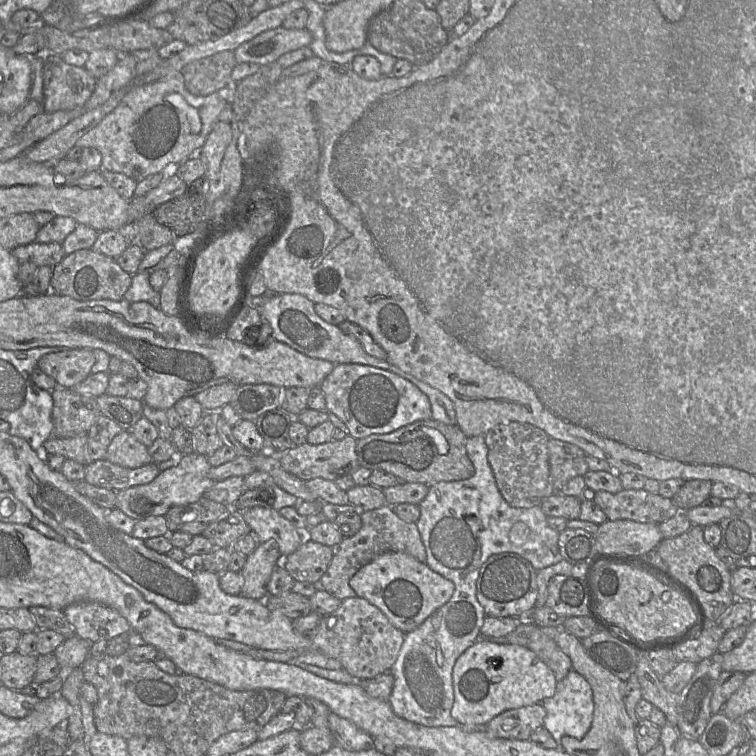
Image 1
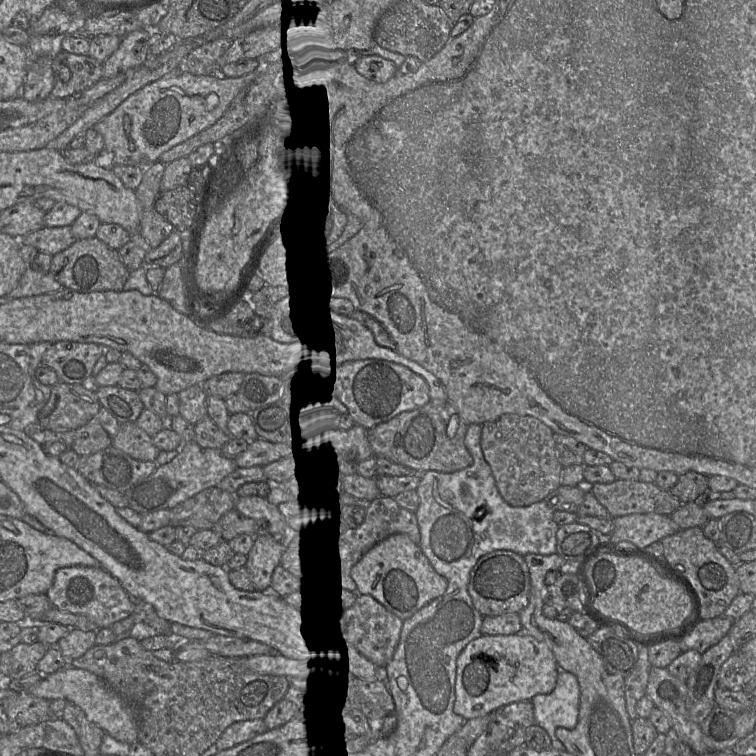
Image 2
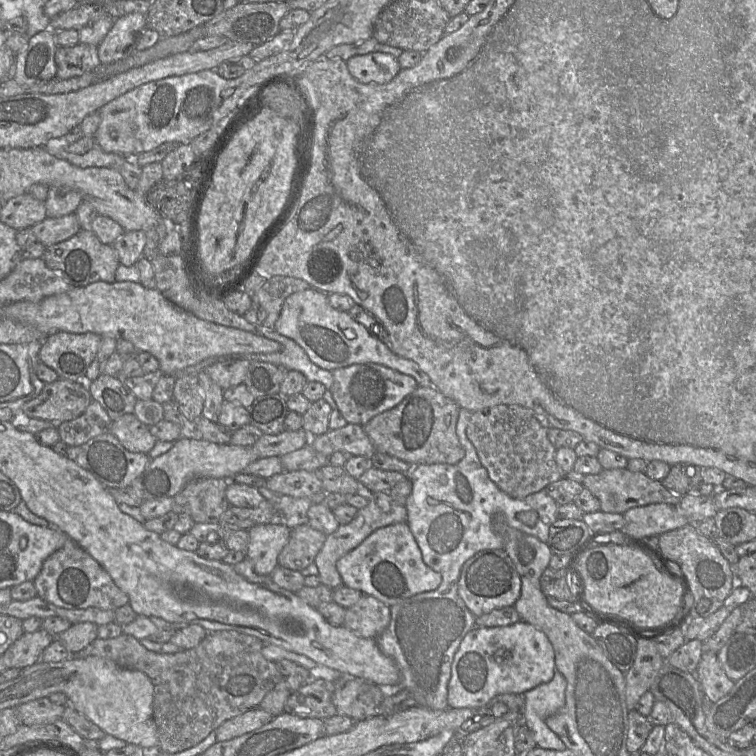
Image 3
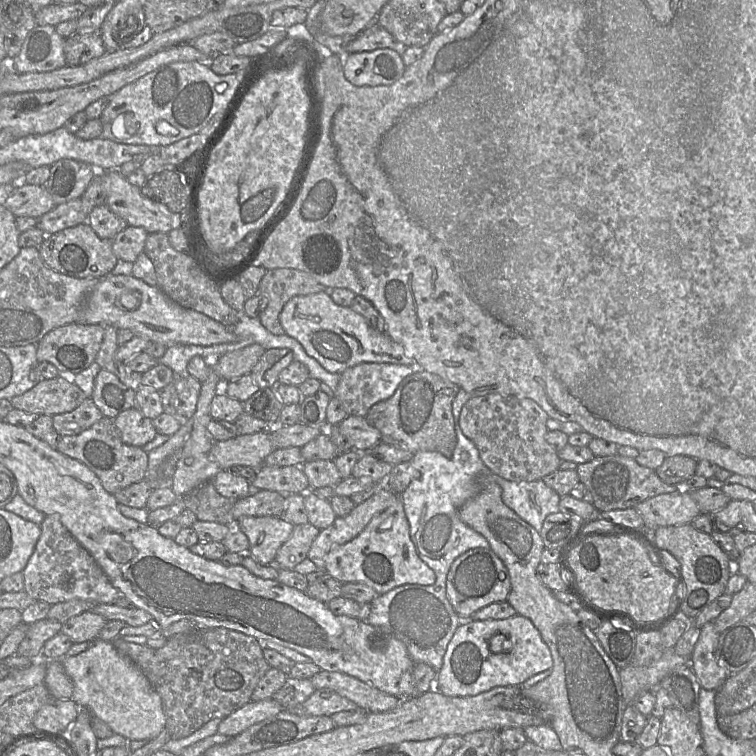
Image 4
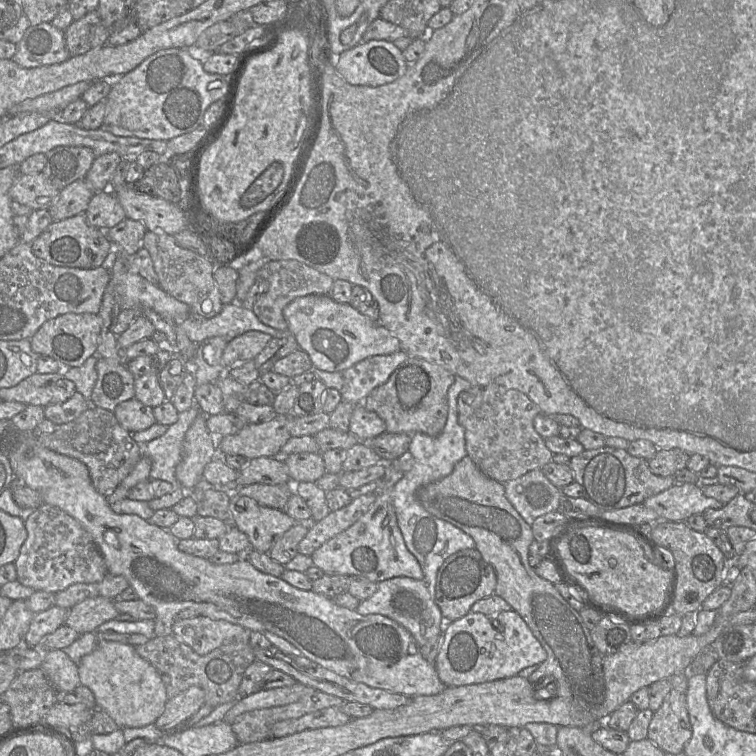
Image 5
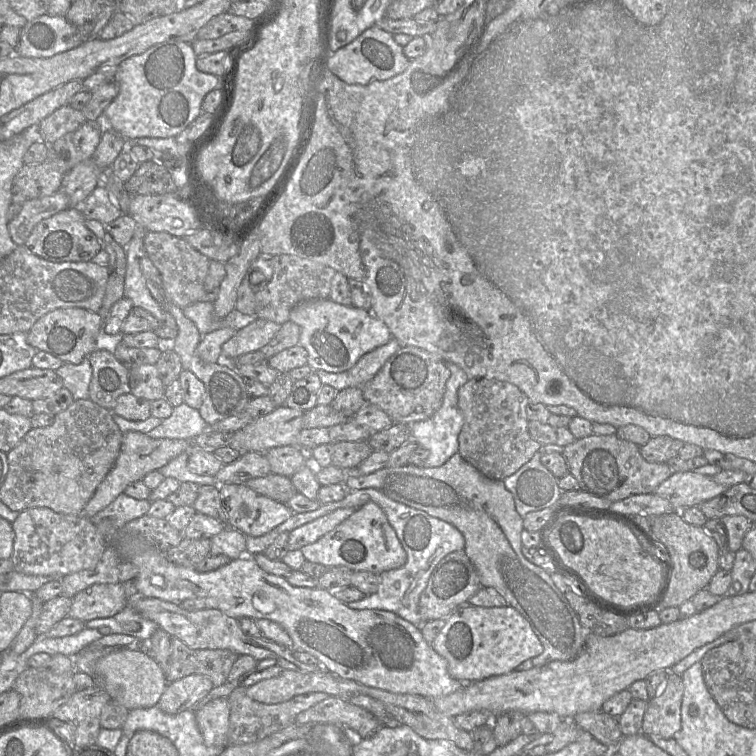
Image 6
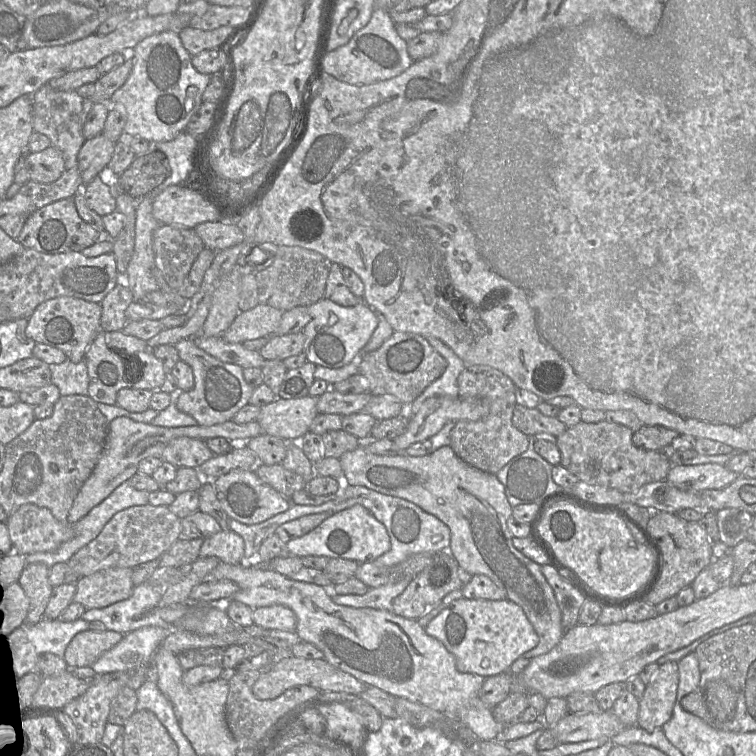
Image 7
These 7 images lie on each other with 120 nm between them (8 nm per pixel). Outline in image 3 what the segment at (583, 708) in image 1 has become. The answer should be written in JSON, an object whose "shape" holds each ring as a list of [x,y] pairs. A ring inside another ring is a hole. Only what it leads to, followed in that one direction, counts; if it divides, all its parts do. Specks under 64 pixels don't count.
{"shape":[[[556,670],[551,681],[540,684],[523,694],[525,709],[524,724],[531,732],[537,747],[563,751],[565,744],[546,724],[546,719],[559,713],[565,705],[567,681]]]}

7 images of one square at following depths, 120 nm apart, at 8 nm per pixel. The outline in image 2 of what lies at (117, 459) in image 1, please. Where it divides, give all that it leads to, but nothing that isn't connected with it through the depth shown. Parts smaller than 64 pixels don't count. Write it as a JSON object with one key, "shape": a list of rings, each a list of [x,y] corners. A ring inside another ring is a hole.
{"shape":[[[136,422],[121,424],[112,440],[112,446],[140,461],[154,462],[160,452],[152,437],[139,428]]]}

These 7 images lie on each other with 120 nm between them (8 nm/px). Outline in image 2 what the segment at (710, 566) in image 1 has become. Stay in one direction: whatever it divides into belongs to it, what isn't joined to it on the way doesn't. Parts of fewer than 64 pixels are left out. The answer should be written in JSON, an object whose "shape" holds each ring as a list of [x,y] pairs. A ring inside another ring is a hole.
{"shape":[[[702,527],[679,529],[661,540],[662,556],[694,587],[701,603],[703,620],[724,614],[732,600],[740,593],[739,580],[733,566],[716,548],[715,542],[706,538]]]}

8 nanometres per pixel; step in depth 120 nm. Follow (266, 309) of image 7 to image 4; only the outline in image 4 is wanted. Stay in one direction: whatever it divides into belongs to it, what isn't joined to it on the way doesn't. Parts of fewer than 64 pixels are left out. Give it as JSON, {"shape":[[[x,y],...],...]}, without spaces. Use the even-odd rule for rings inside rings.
{"shape":[[[258,343],[231,351],[218,359],[215,363],[215,372],[221,379],[235,380],[249,374],[264,351],[265,349]]]}

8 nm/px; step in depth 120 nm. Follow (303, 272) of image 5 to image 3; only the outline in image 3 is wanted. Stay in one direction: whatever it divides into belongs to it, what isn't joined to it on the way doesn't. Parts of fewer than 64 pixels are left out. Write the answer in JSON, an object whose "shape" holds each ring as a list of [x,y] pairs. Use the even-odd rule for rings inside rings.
{"shape":[[[290,276],[268,277],[265,283],[255,293],[251,294],[254,303],[267,312],[262,326],[274,329],[286,298],[295,292],[308,288],[310,285],[299,278]]]}

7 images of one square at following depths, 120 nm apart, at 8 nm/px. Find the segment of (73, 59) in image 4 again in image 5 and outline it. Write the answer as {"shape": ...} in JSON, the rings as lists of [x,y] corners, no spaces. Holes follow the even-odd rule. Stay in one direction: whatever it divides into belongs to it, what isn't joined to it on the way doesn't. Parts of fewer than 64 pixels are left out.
{"shape":[[[98,10],[74,20],[64,31],[70,56],[85,54],[108,43],[109,31],[104,26]]]}

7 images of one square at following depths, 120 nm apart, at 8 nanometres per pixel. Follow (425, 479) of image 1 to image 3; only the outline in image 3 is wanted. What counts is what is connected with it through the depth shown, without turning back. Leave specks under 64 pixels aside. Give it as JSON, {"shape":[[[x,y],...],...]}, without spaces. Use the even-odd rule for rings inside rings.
{"shape":[[[418,386],[397,406],[369,420],[363,429],[375,451],[388,454],[412,466],[420,464],[456,465],[465,456],[456,425],[460,407],[434,386]]]}

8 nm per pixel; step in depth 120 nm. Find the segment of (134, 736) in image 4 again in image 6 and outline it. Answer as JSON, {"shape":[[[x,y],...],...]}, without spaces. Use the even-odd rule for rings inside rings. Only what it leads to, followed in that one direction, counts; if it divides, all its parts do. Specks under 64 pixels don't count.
{"shape":[[[128,648],[114,650],[98,659],[95,674],[97,684],[103,686],[110,699],[128,710],[156,706],[167,686],[162,668],[151,656]]]}

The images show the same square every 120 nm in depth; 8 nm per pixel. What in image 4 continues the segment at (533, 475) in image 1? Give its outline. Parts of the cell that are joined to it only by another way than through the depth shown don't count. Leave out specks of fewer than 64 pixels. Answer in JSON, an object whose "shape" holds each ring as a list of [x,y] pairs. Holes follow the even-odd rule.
{"shape":[[[498,393],[471,396],[463,405],[459,426],[476,446],[485,466],[494,474],[513,482],[542,480],[546,475],[559,470],[561,459],[558,452],[547,442],[546,422],[549,416],[532,399]]]}

